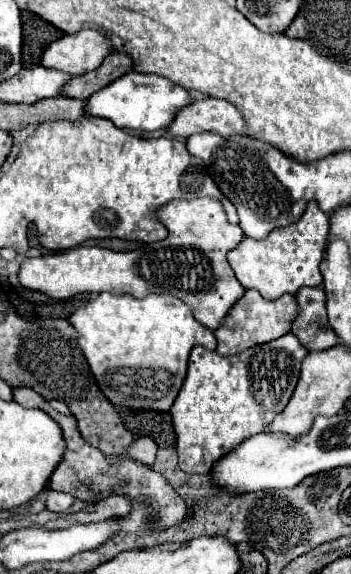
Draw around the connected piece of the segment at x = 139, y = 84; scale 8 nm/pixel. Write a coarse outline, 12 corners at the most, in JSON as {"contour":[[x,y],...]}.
{"contour":[[129,71],[93,93],[89,115],[167,129],[193,103],[165,77]]}

